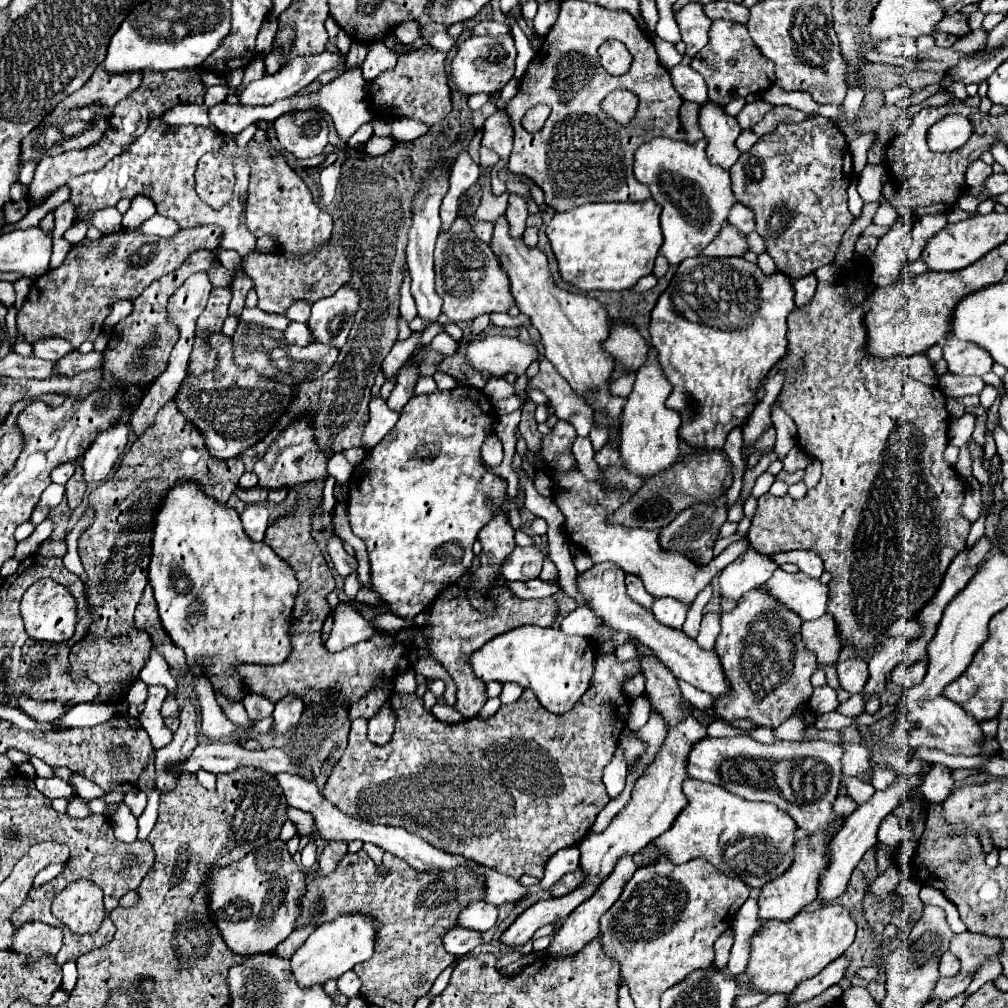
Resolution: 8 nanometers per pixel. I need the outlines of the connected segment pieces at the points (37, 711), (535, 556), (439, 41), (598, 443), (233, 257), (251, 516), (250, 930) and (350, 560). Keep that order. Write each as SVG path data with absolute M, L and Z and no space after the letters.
M20 696L16 698L16 708L22 710L26 716L30 716L36 722L50 722L58 726L58 720L66 714L64 702L38 702L30 696Z
M538 546L516 548L502 566L502 576L506 580L532 580L540 576L544 564L544 552Z
M442 30L442 32L436 32L436 34L432 34L432 36L420 36L420 38L418 38L416 42L412 42L412 44L396 42L396 44L394 44L394 48L390 48L390 50L392 50L392 52L402 54L402 52L406 52L406 50L420 50L422 46L430 44L430 46L432 46L432 48L436 48L436 50L448 52L448 50L456 44L456 40L458 40L458 38L452 38L446 30Z
M593 428L589 434L593 449L598 452L607 442L609 430L607 428Z
M220 247L218 256L221 264L228 269L237 271L242 268L242 257L235 251Z
M252 504L252 506L246 506L246 510L240 514L240 520L244 524L244 530L246 534L252 538L252 540L264 540L264 534L266 534L266 528L268 528L268 510L260 504Z
M276 840L274 846L262 846L236 864L210 868L206 890L210 892L210 910L216 926L228 948L236 954L252 956L274 950L276 944L294 932L300 900L306 892L306 874L292 860L286 844Z
M332 536L332 538L328 540L328 554L330 554L332 562L334 562L336 572L338 572L342 578L348 578L352 572L356 572L356 568L358 568L356 558L344 552L342 540L340 540L338 536Z

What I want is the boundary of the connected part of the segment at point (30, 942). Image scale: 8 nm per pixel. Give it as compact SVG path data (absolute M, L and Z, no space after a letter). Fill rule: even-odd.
M26 922L14 934L14 950L24 954L30 962L42 956L56 956L62 948L62 928L44 922Z

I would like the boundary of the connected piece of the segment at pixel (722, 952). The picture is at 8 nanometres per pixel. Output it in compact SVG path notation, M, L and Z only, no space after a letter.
M726 928L720 938L714 942L714 950L716 950L716 958L714 958L714 966L724 970L726 964L728 964L728 958L730 958L730 948L732 948L732 942L734 942L734 932L732 928Z

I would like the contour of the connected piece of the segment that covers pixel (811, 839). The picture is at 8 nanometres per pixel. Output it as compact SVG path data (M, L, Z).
M814 832L806 840L796 842L792 868L784 876L764 884L764 888L760 892L760 898L758 898L758 908L760 908L758 910L758 920L760 920L760 926L768 924L770 920L788 922L804 906L808 906L810 902L816 900L816 884L820 880L820 872L826 868L826 854L828 854L826 850L828 850L828 844L824 842L824 834L822 832Z

